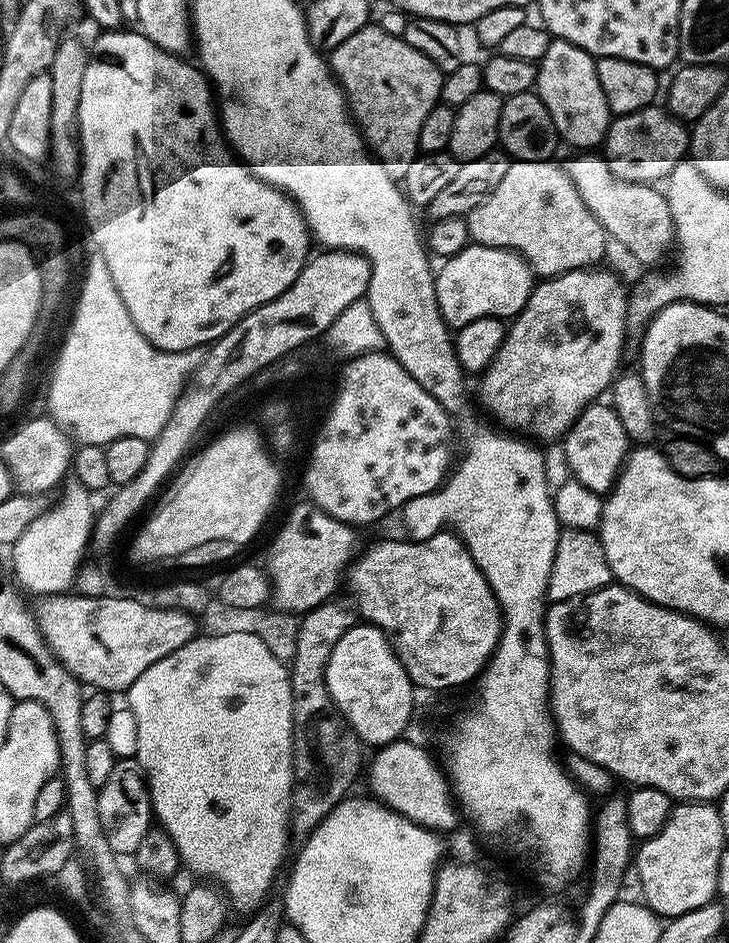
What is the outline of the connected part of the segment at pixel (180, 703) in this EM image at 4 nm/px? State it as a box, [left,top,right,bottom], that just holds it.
[126,633,293,911]

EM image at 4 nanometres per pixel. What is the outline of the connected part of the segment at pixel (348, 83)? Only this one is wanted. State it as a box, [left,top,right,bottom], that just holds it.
[330,26,445,166]

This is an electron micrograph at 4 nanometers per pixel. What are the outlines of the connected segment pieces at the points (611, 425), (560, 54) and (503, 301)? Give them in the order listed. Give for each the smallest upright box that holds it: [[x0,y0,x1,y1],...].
[[563,402,630,494],[534,39,614,150],[436,243,534,330]]

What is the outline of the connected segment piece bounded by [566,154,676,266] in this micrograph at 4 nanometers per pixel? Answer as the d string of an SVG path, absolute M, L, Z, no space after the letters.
M576 154L566 171L578 194L582 194L582 202L602 222L605 232L613 241L616 240L640 264L656 266L664 255L674 248L674 222L670 214L670 206L666 202L663 191L649 184L634 184L622 181L611 172L611 166L603 155Z

